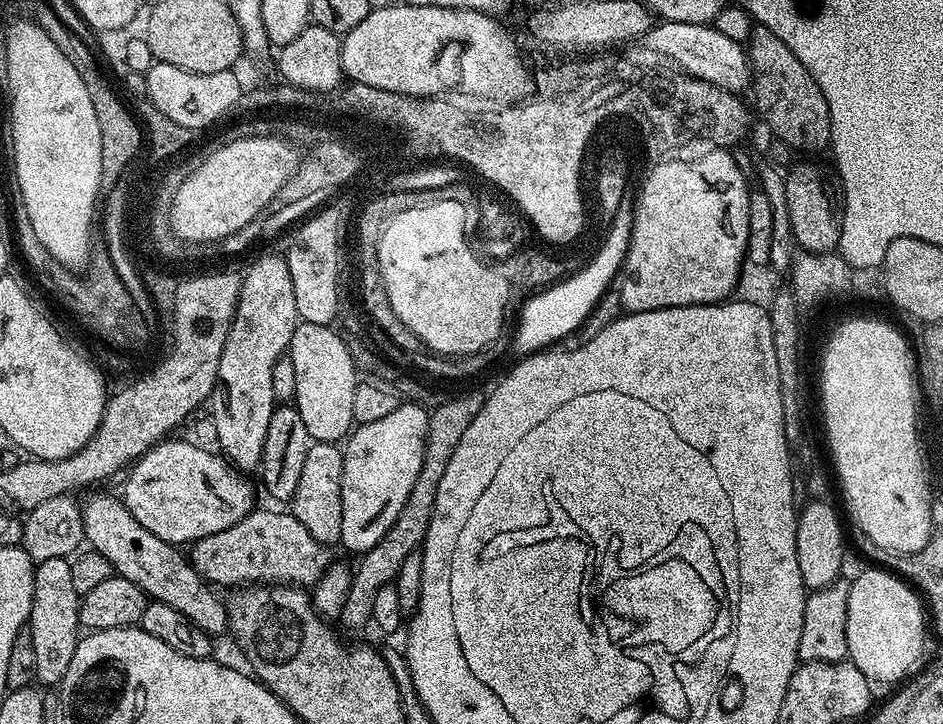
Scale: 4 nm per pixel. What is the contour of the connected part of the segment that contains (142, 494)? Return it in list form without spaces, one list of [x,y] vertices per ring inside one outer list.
[[[176,438],[161,440],[135,461],[124,484],[125,506],[150,534],[158,534],[167,544],[191,546],[218,530],[230,530],[254,511],[252,484],[231,460],[200,444],[172,439]]]

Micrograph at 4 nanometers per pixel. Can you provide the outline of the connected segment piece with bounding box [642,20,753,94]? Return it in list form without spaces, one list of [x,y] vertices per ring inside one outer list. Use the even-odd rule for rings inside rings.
[[[666,20],[652,27],[643,36],[642,44],[650,51],[673,60],[668,62],[675,65],[684,75],[705,80],[728,92],[743,93],[743,88],[747,89],[753,83],[752,66],[745,45],[720,33],[712,24]]]

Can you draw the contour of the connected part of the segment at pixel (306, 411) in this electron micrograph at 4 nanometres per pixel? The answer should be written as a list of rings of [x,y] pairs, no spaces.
[[[297,323],[286,353],[294,362],[294,405],[311,439],[316,442],[343,441],[354,428],[352,411],[358,369],[350,358],[345,337],[340,337],[336,332],[340,333],[335,327]]]

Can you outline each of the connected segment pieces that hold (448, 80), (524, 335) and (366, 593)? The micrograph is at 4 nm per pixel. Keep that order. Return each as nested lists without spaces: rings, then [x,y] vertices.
[[[403,2],[384,7],[373,7],[366,14],[366,18],[362,18],[362,22],[358,22],[358,26],[354,26],[354,30],[343,33],[340,41],[342,70],[349,81],[364,83],[366,86],[372,86],[378,90],[397,91],[398,94],[443,97],[445,94],[452,94],[457,84],[462,91],[469,92],[472,96],[485,96],[488,100],[496,100],[492,102],[516,102],[525,95],[523,92],[528,87],[529,89],[533,87],[534,76],[531,71],[528,73],[528,68],[524,65],[523,58],[520,57],[520,48],[516,45],[515,38],[499,22],[500,20],[495,15],[475,12],[473,9],[444,9],[438,6],[406,5]]]
[[[628,182],[624,186],[618,208],[611,217],[612,224],[606,238],[602,246],[598,246],[595,251],[596,256],[593,255],[584,267],[551,287],[535,293],[524,302],[516,322],[516,346],[520,353],[534,354],[559,343],[559,340],[572,333],[585,320],[601,294],[611,287],[610,282],[615,281],[623,267],[624,256],[628,252],[629,240],[632,237],[635,197],[635,185]]]
[[[476,392],[458,398],[452,398],[440,405],[437,403],[430,411],[427,422],[427,438],[424,443],[422,468],[418,472],[417,481],[406,498],[406,505],[402,508],[394,525],[386,532],[378,545],[361,555],[360,564],[357,563],[353,571],[350,594],[347,595],[339,623],[350,630],[356,630],[371,621],[374,598],[380,587],[391,583],[405,561],[408,554],[417,551],[425,538],[433,514],[434,498],[437,497],[438,485],[446,472],[447,463],[457,449],[458,442],[466,432],[470,422],[477,417],[480,409],[484,408],[485,395]]]

